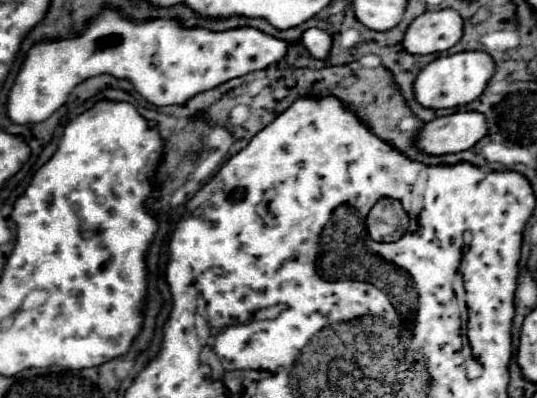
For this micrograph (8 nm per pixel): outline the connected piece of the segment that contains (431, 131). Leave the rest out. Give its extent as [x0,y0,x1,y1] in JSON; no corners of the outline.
[419,111,487,155]

